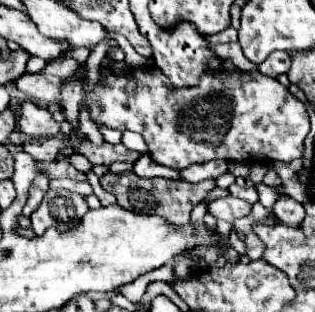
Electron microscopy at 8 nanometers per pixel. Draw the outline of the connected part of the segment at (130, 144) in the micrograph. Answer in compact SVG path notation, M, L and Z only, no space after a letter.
M125 130L122 132L122 143L129 150L137 151L141 154L147 152L147 145L143 139L143 137L135 132L131 132L129 130Z

